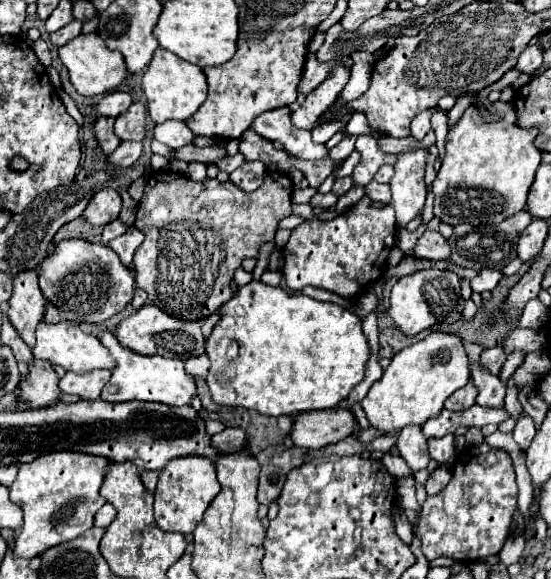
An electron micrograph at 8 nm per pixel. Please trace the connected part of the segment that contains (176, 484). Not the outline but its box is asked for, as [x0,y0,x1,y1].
[155,458,221,534]

